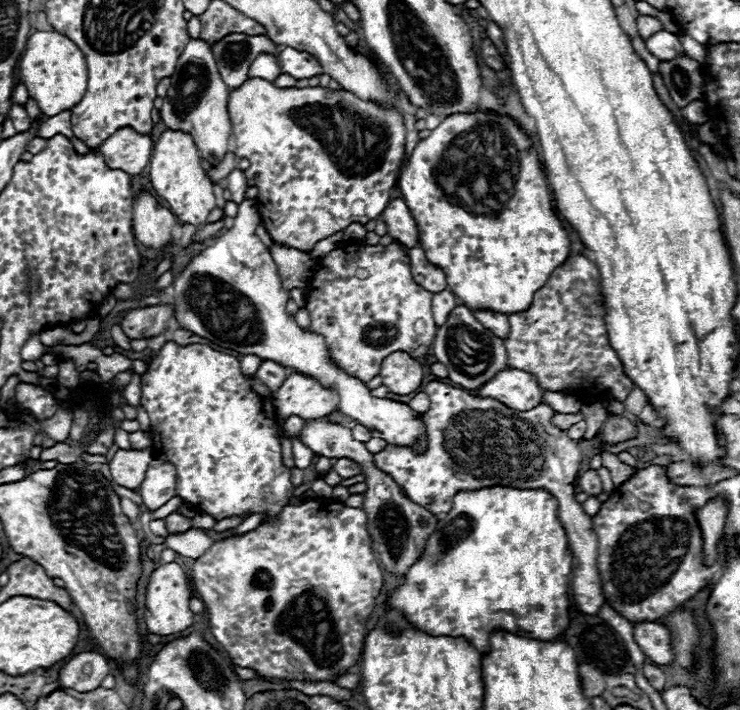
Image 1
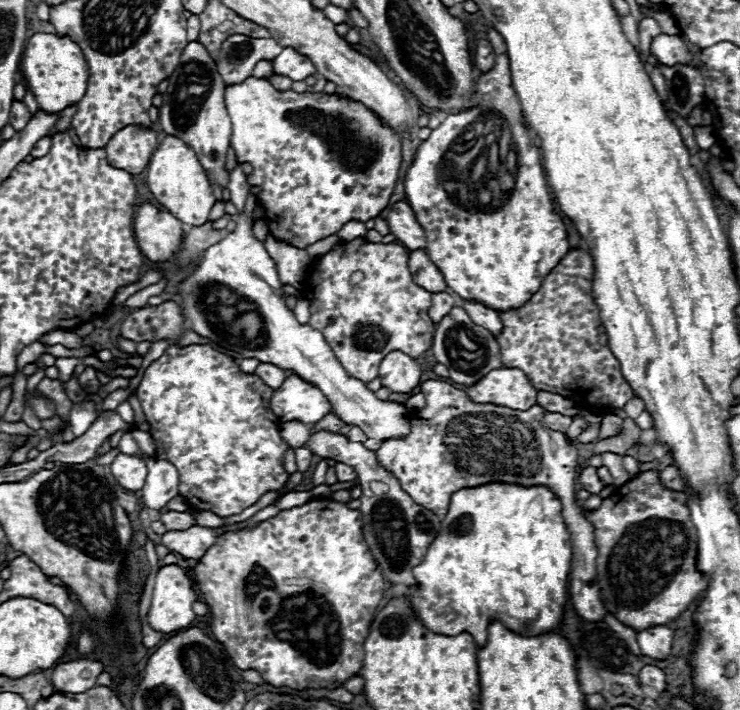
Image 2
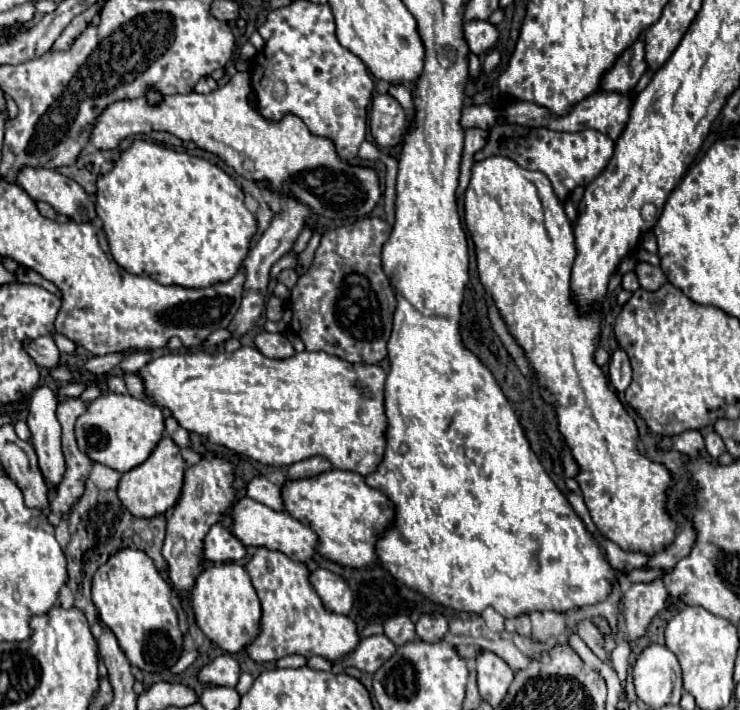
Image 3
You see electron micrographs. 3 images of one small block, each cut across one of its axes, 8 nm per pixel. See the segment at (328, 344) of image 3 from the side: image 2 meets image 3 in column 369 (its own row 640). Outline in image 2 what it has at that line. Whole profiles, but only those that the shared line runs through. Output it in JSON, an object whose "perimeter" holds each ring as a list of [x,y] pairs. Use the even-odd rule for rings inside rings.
{"perimeter":[[[312,500],[312,502],[306,502],[302,506],[284,510],[274,518],[258,522],[252,528],[242,528],[238,532],[226,532],[222,536],[218,536],[216,544],[212,548],[208,548],[208,552],[198,560],[198,564],[194,568],[194,574],[196,574],[196,586],[198,586],[200,594],[204,596],[204,602],[208,604],[210,614],[212,614],[212,634],[218,642],[222,642],[222,646],[230,654],[232,662],[240,670],[256,670],[256,672],[260,672],[260,676],[268,684],[272,684],[276,688],[286,686],[290,690],[306,690],[306,688],[334,690],[334,688],[340,686],[340,680],[352,678],[364,666],[364,648],[362,648],[362,644],[364,644],[364,640],[370,632],[372,618],[374,618],[374,614],[380,606],[386,580],[380,574],[378,564],[374,562],[374,558],[370,556],[370,552],[364,544],[360,510],[350,510],[346,504],[334,502],[334,500]]]}

